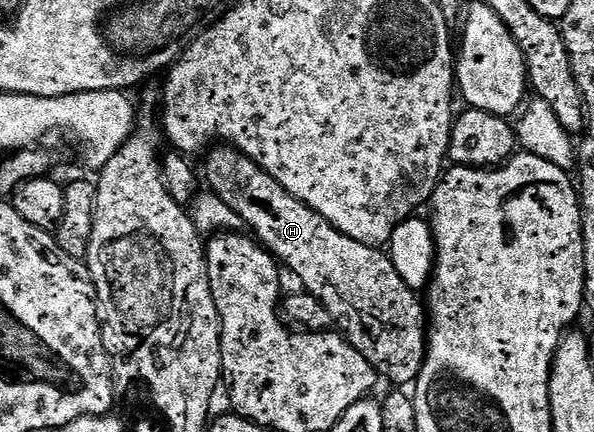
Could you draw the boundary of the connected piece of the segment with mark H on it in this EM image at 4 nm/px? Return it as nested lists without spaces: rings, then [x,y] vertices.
[[[216,144],[206,150],[206,157],[210,192],[221,198],[239,216],[244,226],[248,225],[252,229],[248,230],[268,253],[278,258],[286,268],[287,265],[291,268],[292,275],[303,284],[300,286],[323,304],[325,311],[329,311],[334,328],[346,337],[354,349],[365,355],[376,374],[380,378],[388,377],[395,387],[407,387],[415,382],[423,360],[427,357],[429,317],[420,294],[407,286],[401,275],[397,275],[397,267],[393,267],[390,256],[382,248],[357,243],[357,239],[349,239],[349,235],[337,231],[333,223],[301,203],[301,199],[289,195],[289,191],[285,191],[285,187],[281,187],[281,183],[277,183],[273,175],[266,173],[257,162],[249,159],[249,155],[245,155],[234,145]]]

